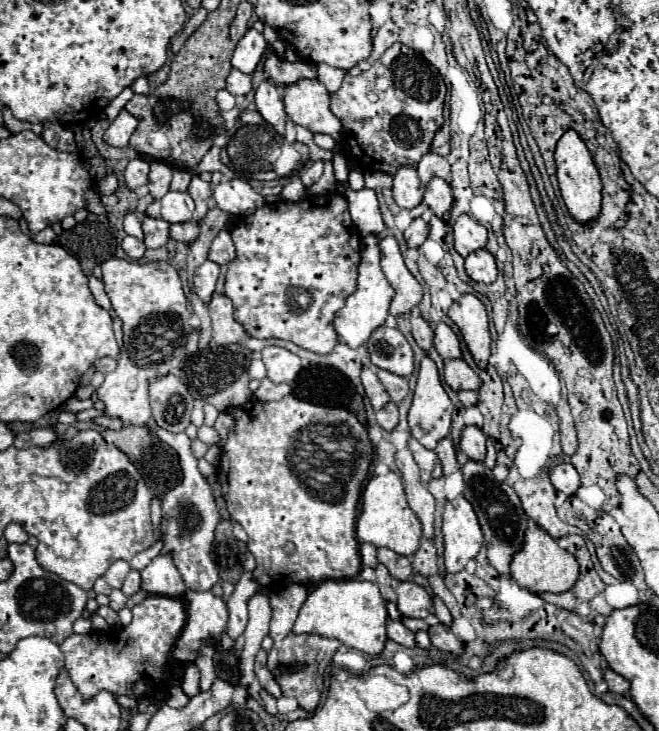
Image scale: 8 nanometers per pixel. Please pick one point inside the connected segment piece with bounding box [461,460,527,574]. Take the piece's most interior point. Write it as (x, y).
(502, 519)

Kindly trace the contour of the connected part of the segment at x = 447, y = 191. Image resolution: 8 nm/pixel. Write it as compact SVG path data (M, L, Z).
M431 178L431 182L425 188L425 196L423 202L441 218L445 210L451 208L453 196L451 196L451 186L441 180L441 178Z

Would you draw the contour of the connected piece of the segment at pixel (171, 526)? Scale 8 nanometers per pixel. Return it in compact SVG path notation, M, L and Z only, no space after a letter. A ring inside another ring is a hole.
M155 426L155 434L179 454L181 472L183 472L181 484L175 486L173 490L169 490L161 500L161 510L163 510L163 520L161 520L161 526L159 526L159 534L163 538L161 552L173 556L177 570L181 572L185 584L191 590L201 590L201 592L211 590L219 582L217 568L211 560L211 544L213 544L213 538L215 538L213 534L215 534L217 522L219 522L219 508L215 504L209 482L197 470L197 458L191 452L191 440L187 438L187 434L165 432L157 426Z

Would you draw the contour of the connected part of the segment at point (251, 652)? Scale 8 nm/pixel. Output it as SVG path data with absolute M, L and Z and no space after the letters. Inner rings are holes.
M257 592L249 600L249 622L245 628L245 638L243 638L243 648L239 654L239 688L249 688L251 682L255 680L253 672L253 660L257 650L261 648L261 640L269 634L269 620L271 620L271 606L267 594Z

